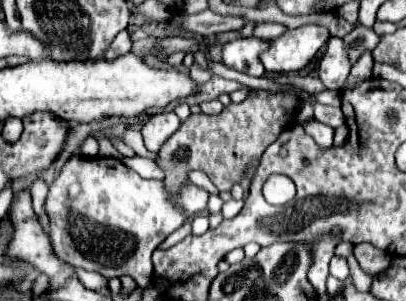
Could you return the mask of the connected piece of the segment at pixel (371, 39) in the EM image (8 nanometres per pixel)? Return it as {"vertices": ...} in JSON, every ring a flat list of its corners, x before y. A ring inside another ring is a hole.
{"vertices":[[357,23,357,27,349,35,343,37,343,41,345,41,345,47,347,47,349,59,355,63,365,49,375,49,379,35,373,31,373,27,365,27,365,25]]}

